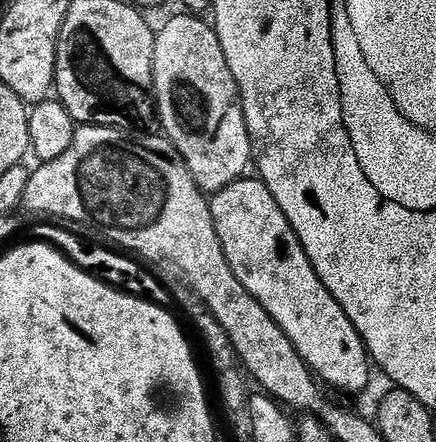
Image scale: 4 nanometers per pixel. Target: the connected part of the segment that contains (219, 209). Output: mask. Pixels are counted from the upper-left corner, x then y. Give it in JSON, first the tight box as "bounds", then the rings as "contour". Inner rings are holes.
{"bounds":[210,178,370,392],"contour":[[[259,178],[248,179],[235,180],[210,200],[216,238],[234,278],[283,330],[313,376],[340,392],[362,391],[370,369],[363,340],[324,288],[268,187]]]}

